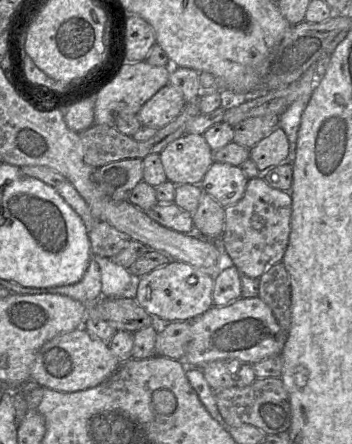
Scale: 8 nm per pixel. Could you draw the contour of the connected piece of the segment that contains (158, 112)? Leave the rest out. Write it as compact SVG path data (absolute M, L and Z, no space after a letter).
M168 83L145 102L136 115L143 126L158 130L174 120L185 103L181 90Z

